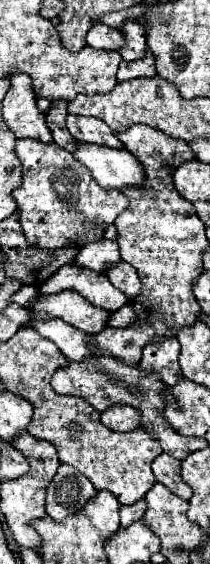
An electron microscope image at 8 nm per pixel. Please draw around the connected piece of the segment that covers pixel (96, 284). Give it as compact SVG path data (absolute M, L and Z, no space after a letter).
M64 265L38 289L42 293L60 293L64 289L74 289L80 295L84 295L92 305L98 305L108 311L118 311L128 303L126 295L114 289L104 273L86 271L84 267L74 267L74 265Z

